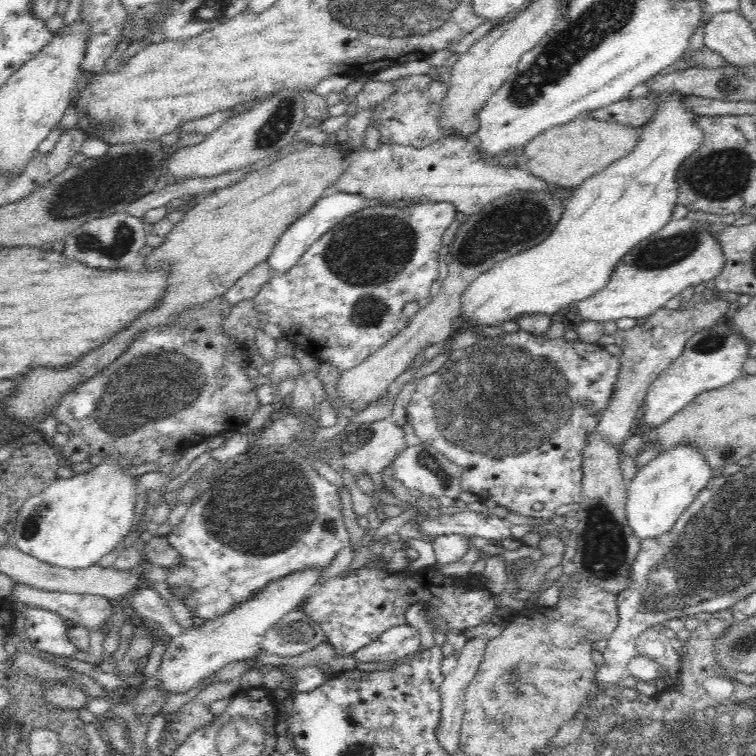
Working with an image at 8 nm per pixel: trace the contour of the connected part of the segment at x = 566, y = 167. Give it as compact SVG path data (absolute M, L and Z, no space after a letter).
M580 116L567 124L554 126L537 134L523 145L523 168L546 183L563 189L576 188L586 183L594 174L614 164L614 161L630 154L636 148L641 133L638 127Z

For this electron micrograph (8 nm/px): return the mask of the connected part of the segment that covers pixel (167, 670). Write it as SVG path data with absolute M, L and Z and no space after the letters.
M308 570L276 580L231 612L214 621L206 621L199 627L186 629L180 636L169 639L156 674L160 682L157 688L169 695L184 694L196 689L200 682L220 671L229 662L251 660L259 655L263 636L268 628L272 628L288 612L298 611L300 604L307 602L306 598L318 584L321 573L322 571Z

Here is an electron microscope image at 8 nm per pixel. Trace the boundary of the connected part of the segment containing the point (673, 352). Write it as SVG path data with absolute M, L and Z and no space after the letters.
M705 288L700 293L694 291L692 298L681 302L677 309L659 308L643 321L639 321L636 327L630 330L618 329L613 333L614 344L622 349L619 356L621 370L617 374L619 379L613 388L609 405L602 411L597 426L598 433L602 435L602 439L606 439L606 443L619 448L634 433L639 421L639 408L645 401L650 384L683 353L692 336L722 321L728 308L730 301L720 297L718 290Z

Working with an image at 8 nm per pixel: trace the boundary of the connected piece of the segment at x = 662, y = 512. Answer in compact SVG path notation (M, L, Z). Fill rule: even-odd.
M678 444L644 465L627 486L626 514L634 537L640 541L667 534L698 493L717 475L705 456L692 444Z

